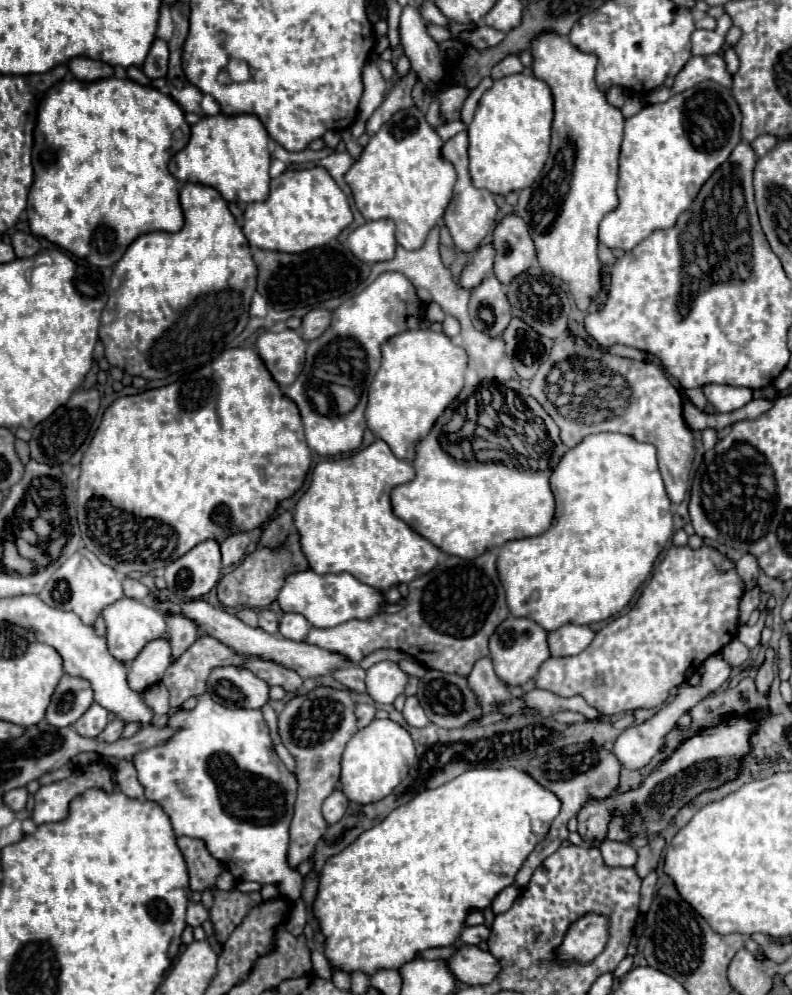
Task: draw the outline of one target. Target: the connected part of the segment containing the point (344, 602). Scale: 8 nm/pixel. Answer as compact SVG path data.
M312 570L294 572L286 578L278 604L282 612L302 614L316 628L334 628L348 620L370 620L384 608L384 594L378 588L362 584L352 574L316 574Z

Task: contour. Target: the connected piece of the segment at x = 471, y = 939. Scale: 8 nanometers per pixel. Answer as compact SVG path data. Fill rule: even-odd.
M482 924L482 926L470 926L470 928L464 928L462 934L460 934L460 942L464 944L480 944L484 940L488 940L490 936L490 930Z

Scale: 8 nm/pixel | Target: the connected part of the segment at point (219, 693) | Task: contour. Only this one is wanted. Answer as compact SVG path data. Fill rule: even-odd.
M218 668L212 670L208 678L208 692L214 696L214 702L226 708L256 708L260 710L270 702L270 686L254 676L250 670L242 668Z

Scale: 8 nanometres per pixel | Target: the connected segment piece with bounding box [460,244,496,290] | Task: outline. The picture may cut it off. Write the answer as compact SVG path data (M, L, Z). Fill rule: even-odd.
M492 244L480 246L474 252L474 256L468 260L468 264L464 266L464 272L460 276L460 286L468 288L468 290L478 286L478 282L482 282L482 278L486 278L486 274L492 272L494 256L496 256L496 250Z

